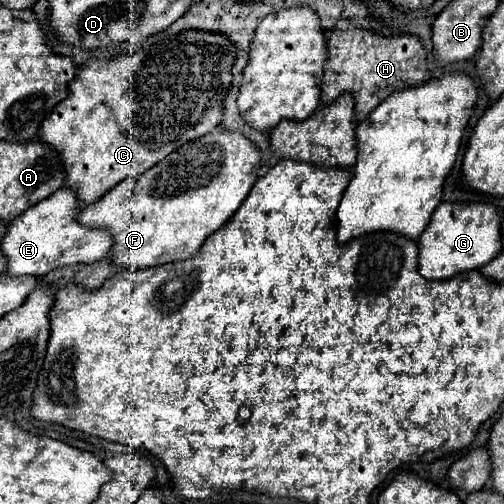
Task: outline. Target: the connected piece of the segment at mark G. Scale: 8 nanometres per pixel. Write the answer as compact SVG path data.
M442 202L418 240L420 274L428 280L446 280L472 268L482 268L502 252L502 216L492 202Z

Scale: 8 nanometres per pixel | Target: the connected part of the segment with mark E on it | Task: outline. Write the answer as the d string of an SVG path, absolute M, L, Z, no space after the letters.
M68 186L56 190L40 204L30 206L18 218L8 224L8 232L2 240L2 252L8 258L8 274L46 276L48 272L68 264L92 264L108 256L112 248L112 234L104 228L86 228L76 220L80 212L80 200Z

